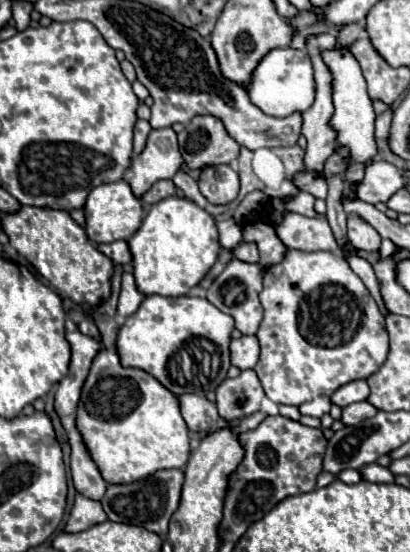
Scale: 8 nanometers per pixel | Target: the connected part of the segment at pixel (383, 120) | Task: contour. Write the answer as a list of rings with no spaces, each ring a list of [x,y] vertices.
[[[389,107],[387,111],[383,111],[377,121],[375,121],[375,131],[377,131],[377,139],[385,139],[385,135],[389,135],[389,123],[393,117],[393,109]]]

